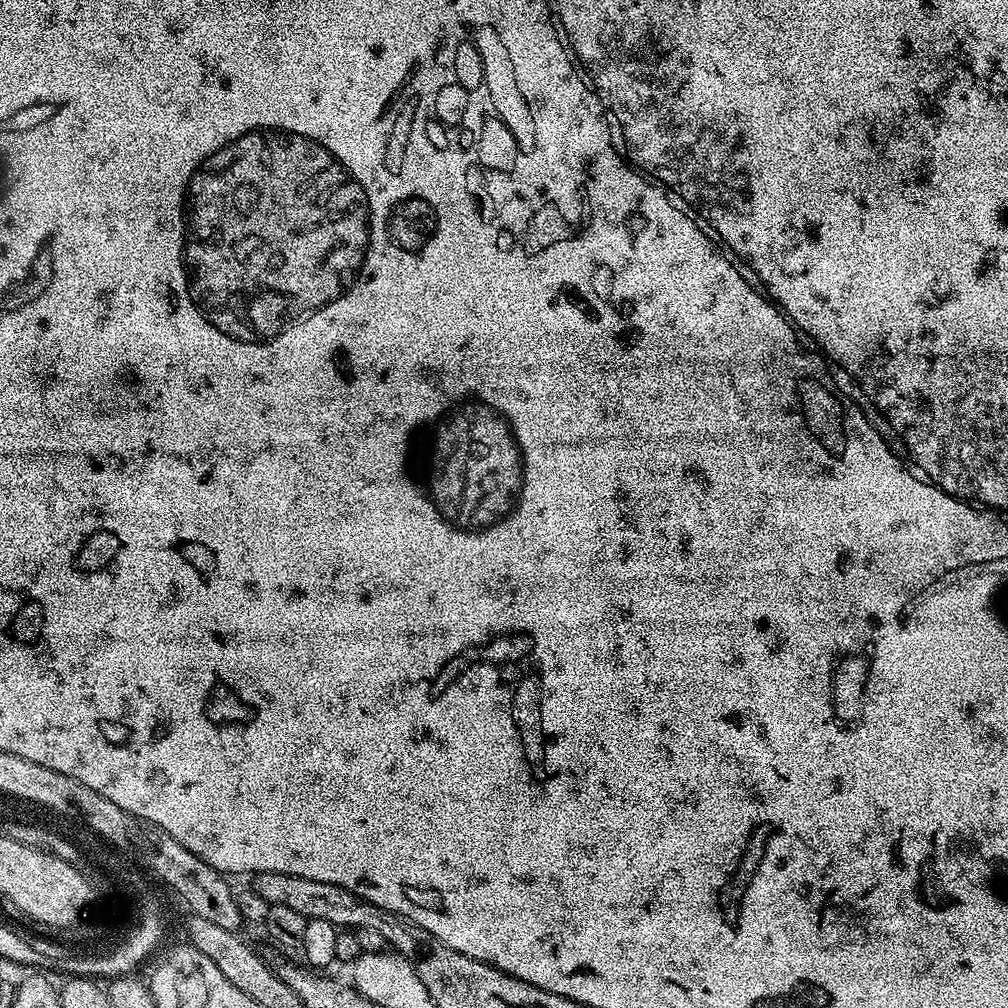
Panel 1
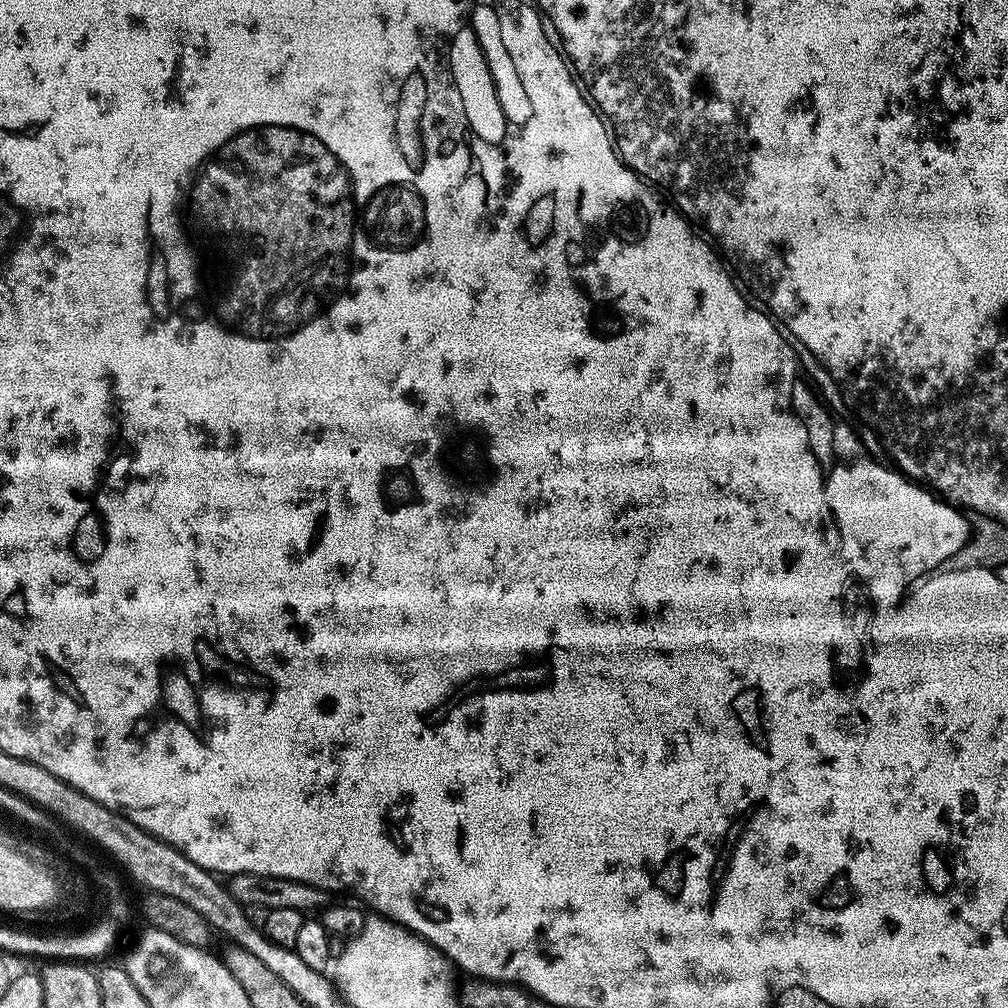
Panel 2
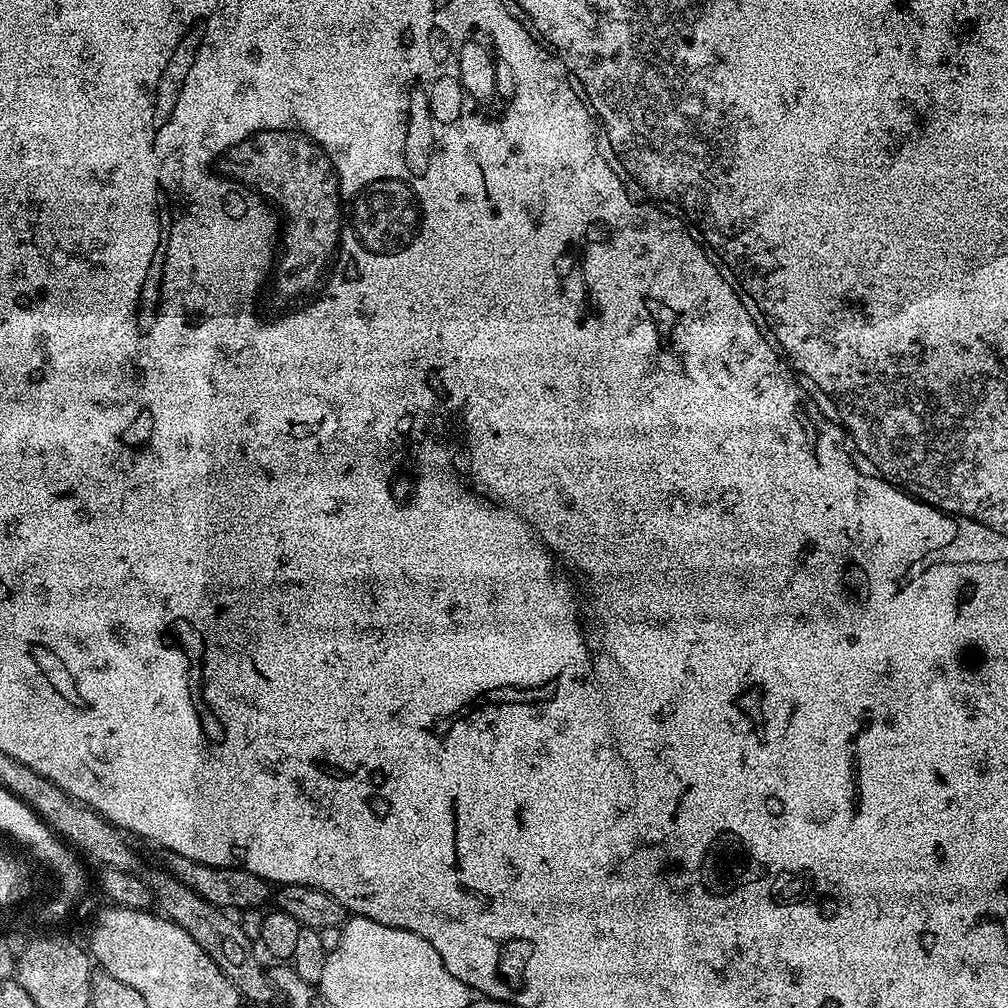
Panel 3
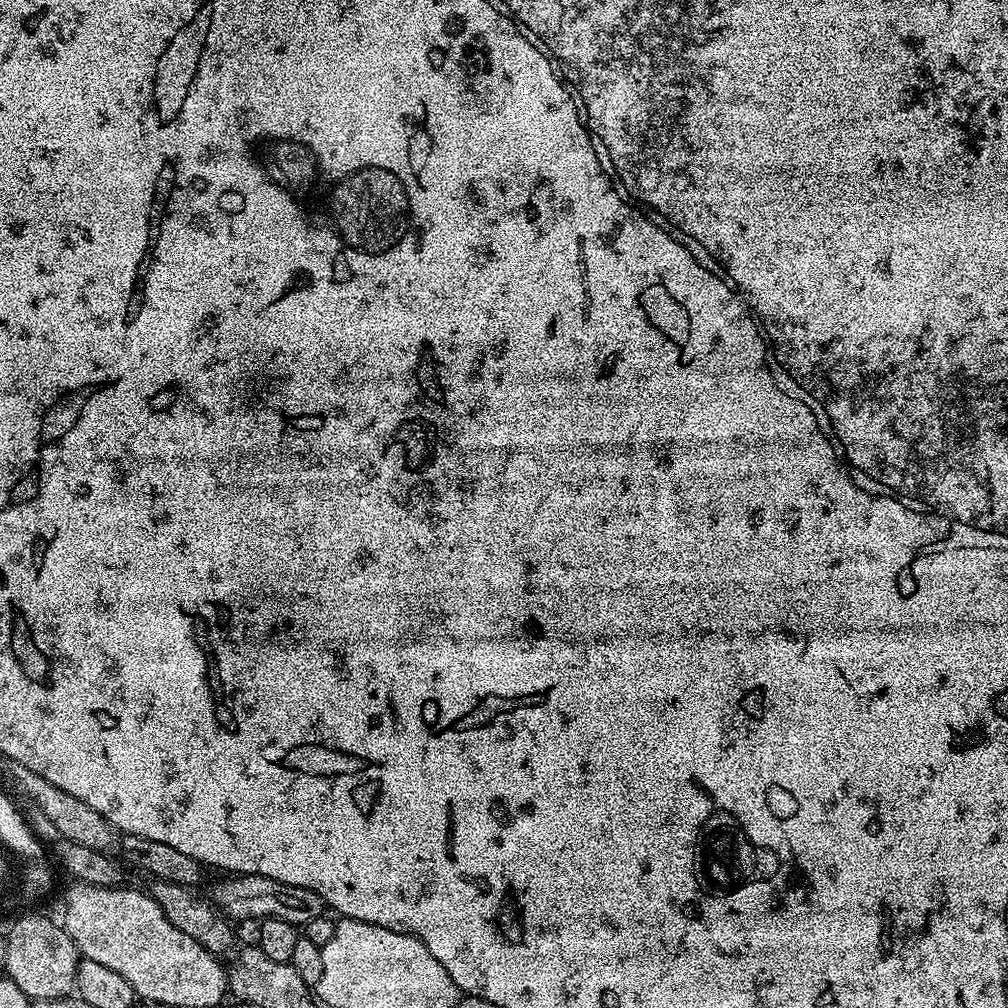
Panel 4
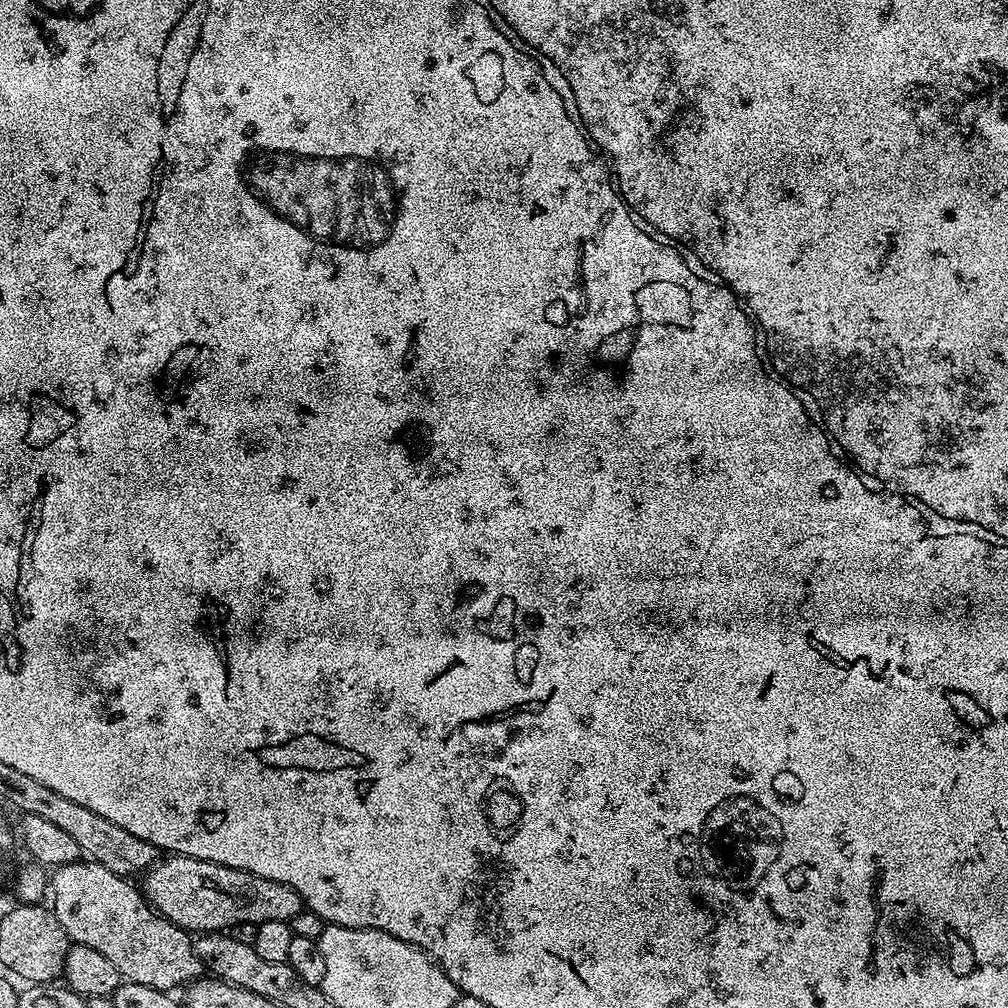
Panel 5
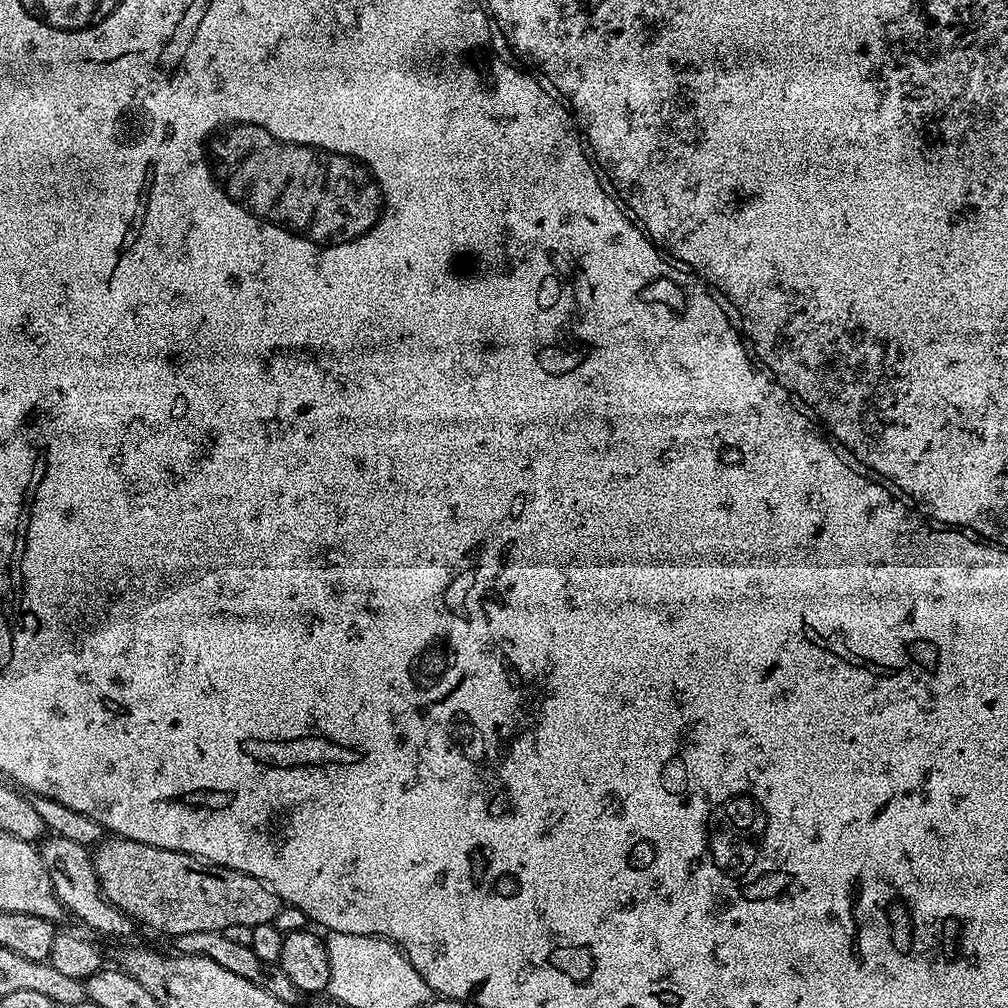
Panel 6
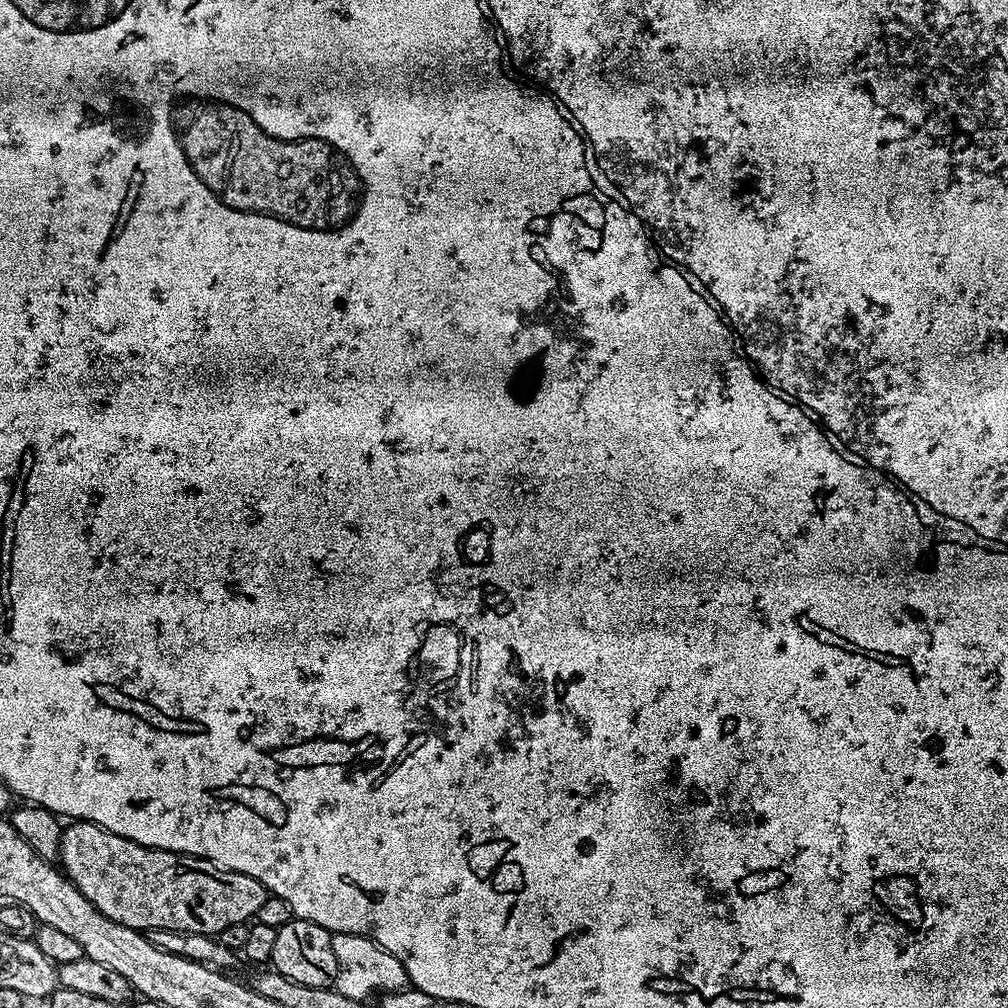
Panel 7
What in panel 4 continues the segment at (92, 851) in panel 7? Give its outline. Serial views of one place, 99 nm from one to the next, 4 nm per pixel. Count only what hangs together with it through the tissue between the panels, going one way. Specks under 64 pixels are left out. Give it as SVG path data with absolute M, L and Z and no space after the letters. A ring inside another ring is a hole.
M232 874L224 879L228 880L222 881L213 890L211 899L214 901L215 907L219 908L229 918L236 920L254 918L262 921L270 916L277 916L291 924L303 926L311 922L313 918L325 915L324 899L318 894L314 894L314 890L306 890L306 886L290 886L278 882L274 878L243 874Z

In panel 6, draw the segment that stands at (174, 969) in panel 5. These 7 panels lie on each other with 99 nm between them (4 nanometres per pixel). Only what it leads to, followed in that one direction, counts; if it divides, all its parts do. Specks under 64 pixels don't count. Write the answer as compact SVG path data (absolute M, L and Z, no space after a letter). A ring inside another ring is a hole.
M49 835L39 845L40 857L50 874L50 882L54 886L54 894L60 899L65 913L69 917L81 920L87 931L101 932L104 936L128 936L134 929L133 921L122 910L108 903L103 890L96 877L96 871L92 865L92 855L89 849L78 842L70 842L70 838Z

